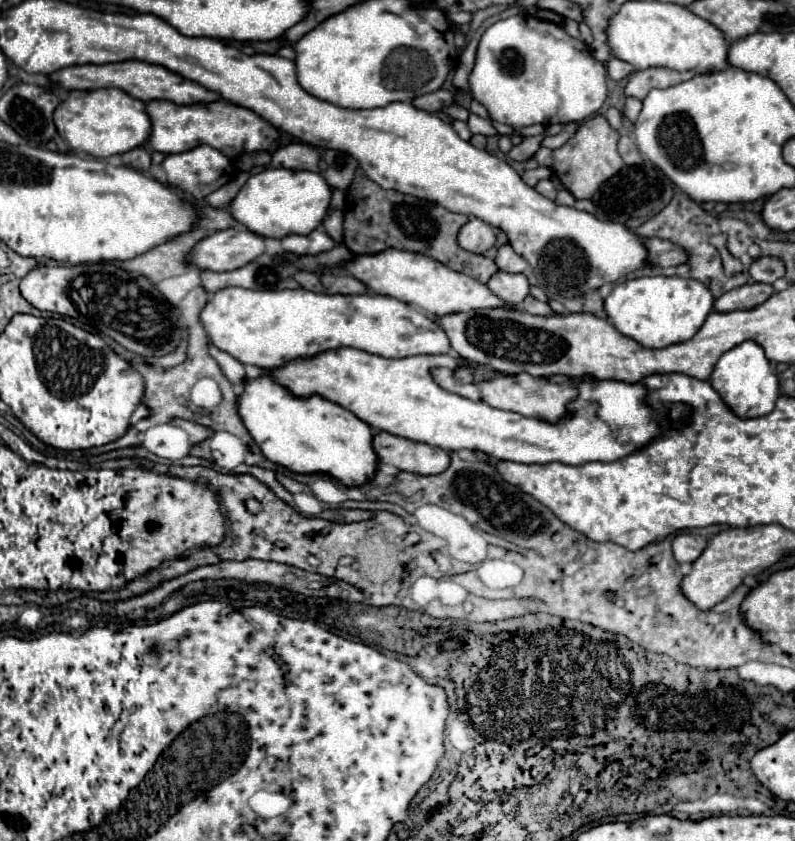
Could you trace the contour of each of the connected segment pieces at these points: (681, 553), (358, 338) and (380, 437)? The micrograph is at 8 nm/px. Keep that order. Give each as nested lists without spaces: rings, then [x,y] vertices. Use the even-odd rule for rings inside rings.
[[[679,533],[675,535],[671,547],[673,547],[673,557],[679,563],[693,563],[699,557],[699,551],[707,545],[707,539],[691,533]]]
[[[225,287],[213,293],[201,311],[201,323],[215,347],[233,355],[243,365],[255,365],[265,371],[339,347],[355,347],[387,359],[451,353],[447,335],[431,319],[431,315],[393,297],[327,295],[303,287],[283,291]]]
[[[385,431],[373,433],[373,451],[381,463],[389,463],[401,471],[417,475],[437,475],[447,467],[449,459],[449,453],[439,447],[387,435]]]

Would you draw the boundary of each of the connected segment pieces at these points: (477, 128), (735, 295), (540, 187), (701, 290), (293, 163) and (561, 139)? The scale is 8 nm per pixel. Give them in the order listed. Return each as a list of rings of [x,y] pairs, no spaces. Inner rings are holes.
[[[469,113],[469,119],[467,119],[467,125],[469,125],[469,131],[471,133],[481,133],[481,135],[497,135],[497,129],[493,127],[493,121],[487,117],[477,117],[473,113]]]
[[[765,283],[735,287],[715,301],[715,311],[729,313],[729,311],[737,311],[737,309],[753,309],[753,307],[765,303],[771,297],[771,293],[773,293],[773,287],[765,285]]]
[[[549,179],[539,181],[539,183],[535,185],[535,191],[541,193],[543,197],[547,197],[547,199],[555,199],[555,195],[557,195],[557,189],[555,189],[555,185],[553,185]]]
[[[653,275],[619,283],[605,299],[605,311],[623,335],[631,337],[643,347],[659,349],[671,343],[681,343],[683,339],[691,339],[691,335],[695,335],[705,317],[711,313],[713,301],[715,297],[711,291],[707,291],[707,287],[695,279]]]
[[[291,143],[287,147],[281,147],[273,153],[271,167],[285,167],[285,169],[309,169],[309,171],[319,171],[319,151],[311,145],[301,145],[301,143]]]
[[[573,123],[573,125],[565,125],[565,129],[563,129],[559,135],[549,135],[549,137],[545,137],[545,139],[541,141],[541,147],[557,149],[557,147],[561,147],[561,145],[571,137],[571,133],[575,133],[575,131],[577,131],[577,123]]]

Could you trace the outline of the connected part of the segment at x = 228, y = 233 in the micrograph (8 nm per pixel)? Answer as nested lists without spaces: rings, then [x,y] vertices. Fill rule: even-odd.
[[[223,229],[199,241],[187,259],[195,263],[199,269],[233,271],[257,259],[263,251],[263,237],[251,231]]]

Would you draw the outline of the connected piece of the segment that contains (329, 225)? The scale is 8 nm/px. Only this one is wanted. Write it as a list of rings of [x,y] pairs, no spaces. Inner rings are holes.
[[[337,189],[333,191],[333,203],[329,207],[329,213],[323,219],[323,229],[327,231],[327,235],[331,235],[335,243],[343,241],[343,193]]]

